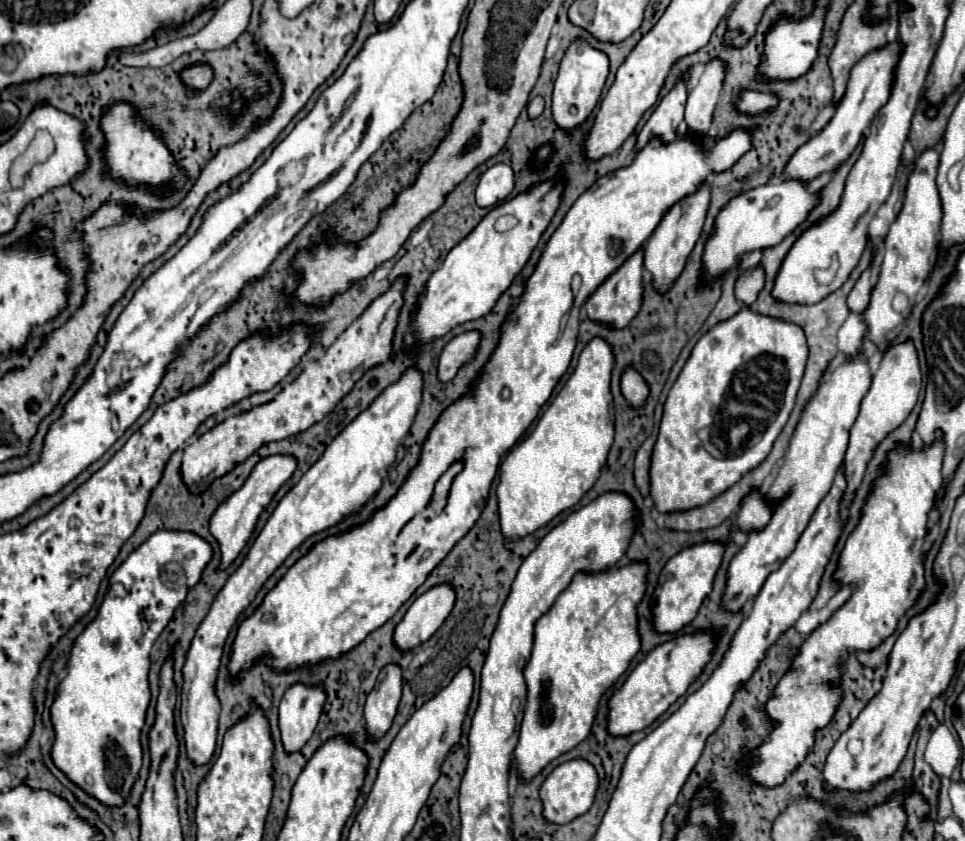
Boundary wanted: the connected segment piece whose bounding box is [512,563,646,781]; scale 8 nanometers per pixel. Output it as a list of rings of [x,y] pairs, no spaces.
[[[628,563],[606,573],[578,573],[534,627],[532,655],[524,667],[528,699],[512,765],[526,781],[574,749],[590,733],[602,693],[628,669],[640,649],[636,605],[646,589],[646,565]]]

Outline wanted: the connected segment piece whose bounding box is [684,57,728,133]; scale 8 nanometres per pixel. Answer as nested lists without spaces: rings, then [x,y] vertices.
[[[714,57],[706,63],[704,73],[700,75],[696,87],[690,91],[686,103],[684,119],[690,133],[708,133],[714,107],[724,89],[726,73],[728,73],[728,65],[722,59]]]

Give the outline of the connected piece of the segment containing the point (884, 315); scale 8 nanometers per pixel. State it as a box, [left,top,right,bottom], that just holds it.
[864,147,942,345]

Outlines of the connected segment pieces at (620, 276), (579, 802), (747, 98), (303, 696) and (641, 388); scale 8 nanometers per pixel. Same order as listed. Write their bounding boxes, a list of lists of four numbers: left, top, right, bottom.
[[586,251,642,329],[540,759,598,825],[738,91,776,113],[278,685,326,753],[622,369,648,407]]

